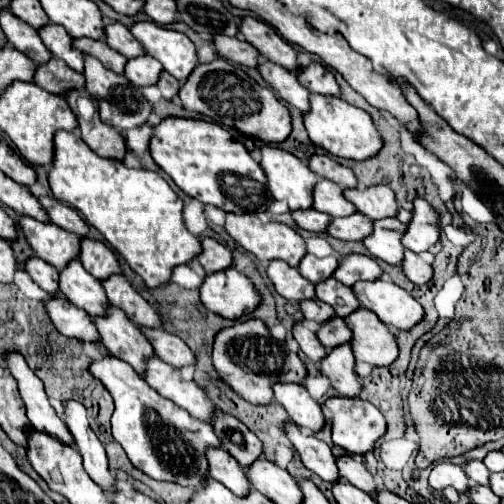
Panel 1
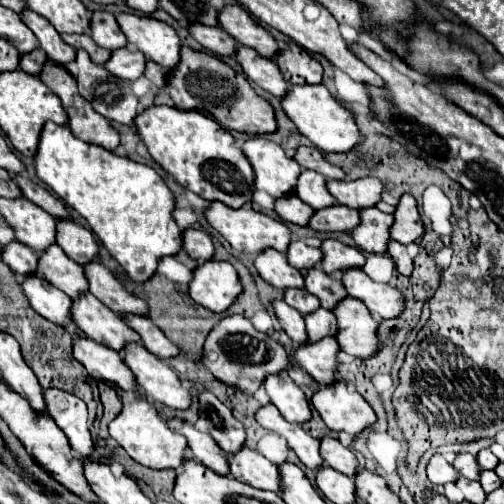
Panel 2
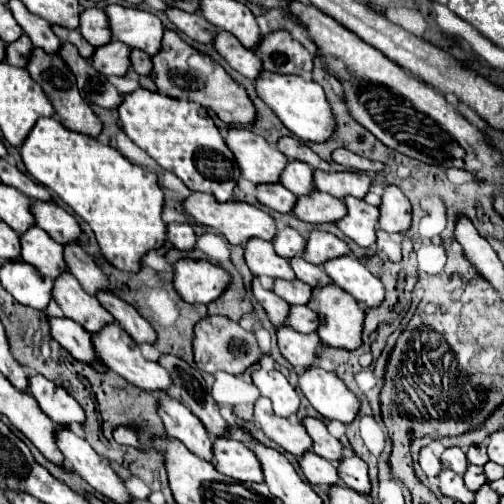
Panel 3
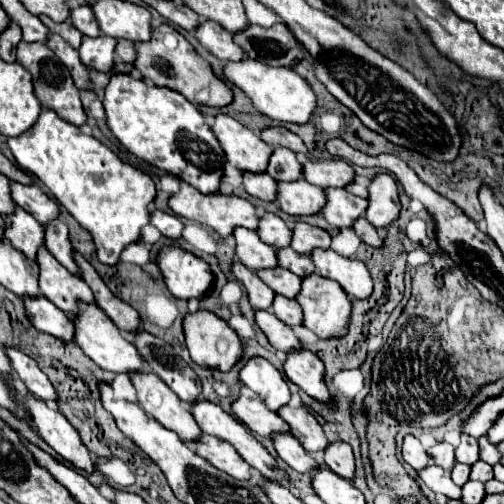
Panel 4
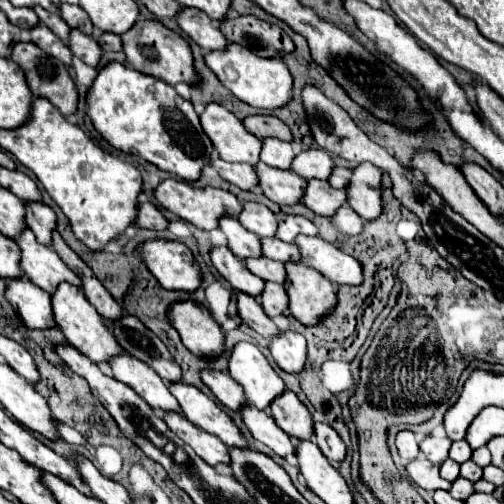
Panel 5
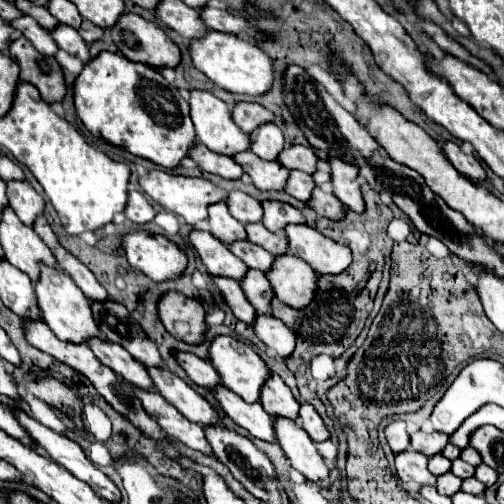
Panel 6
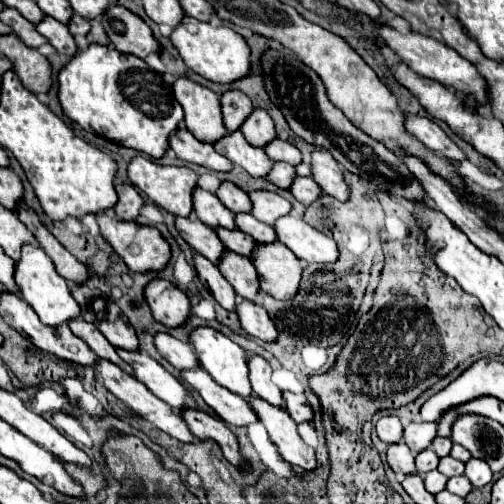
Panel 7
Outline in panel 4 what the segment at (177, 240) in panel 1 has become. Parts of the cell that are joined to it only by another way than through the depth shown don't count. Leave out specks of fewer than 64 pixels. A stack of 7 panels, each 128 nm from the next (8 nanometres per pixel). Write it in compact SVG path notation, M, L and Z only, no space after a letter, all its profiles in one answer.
M42 110L28 132L8 138L8 146L18 166L44 182L56 200L92 234L100 262L114 266L122 250L140 240L142 228L150 224L150 204L156 198L156 186L148 174L122 162L100 140L82 134L80 128L60 120L52 110Z

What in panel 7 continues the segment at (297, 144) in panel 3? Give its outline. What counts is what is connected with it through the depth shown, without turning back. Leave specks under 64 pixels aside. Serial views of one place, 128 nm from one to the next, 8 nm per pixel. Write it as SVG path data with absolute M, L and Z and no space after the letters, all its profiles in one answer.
M228 90L222 98L222 114L224 114L224 124L230 132L240 130L240 124L244 124L244 120L248 118L248 114L254 110L254 104L250 102L250 98L240 92L240 90Z

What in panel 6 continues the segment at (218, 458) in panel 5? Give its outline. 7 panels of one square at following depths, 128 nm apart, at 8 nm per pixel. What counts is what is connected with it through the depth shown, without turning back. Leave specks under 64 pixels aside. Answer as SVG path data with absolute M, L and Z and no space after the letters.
M136 390L136 396L142 400L144 410L164 428L164 432L168 436L172 436L174 440L186 444L192 450L198 450L206 456L212 456L212 446L208 444L208 440L204 438L204 428L200 424L190 422L188 418L184 418L180 412L176 412L176 408L172 408L172 404L168 404L160 394L156 392L144 392L144 390Z

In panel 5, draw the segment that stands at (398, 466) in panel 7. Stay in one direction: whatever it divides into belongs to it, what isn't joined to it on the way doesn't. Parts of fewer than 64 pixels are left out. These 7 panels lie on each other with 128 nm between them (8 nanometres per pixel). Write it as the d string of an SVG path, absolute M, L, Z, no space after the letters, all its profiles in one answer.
M424 456L408 462L406 470L408 470L408 476L424 490L430 490L430 492L448 490L452 486L452 482L448 482L440 476L440 466L434 466Z

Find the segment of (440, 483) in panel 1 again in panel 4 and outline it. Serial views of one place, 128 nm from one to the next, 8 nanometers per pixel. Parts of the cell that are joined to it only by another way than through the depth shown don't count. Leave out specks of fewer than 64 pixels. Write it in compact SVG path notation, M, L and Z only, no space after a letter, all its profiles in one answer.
M410 434L404 438L402 454L404 454L404 460L406 460L414 470L422 470L422 468L428 466L430 456L426 454L424 446L420 444L420 440L414 438L414 436L410 436Z

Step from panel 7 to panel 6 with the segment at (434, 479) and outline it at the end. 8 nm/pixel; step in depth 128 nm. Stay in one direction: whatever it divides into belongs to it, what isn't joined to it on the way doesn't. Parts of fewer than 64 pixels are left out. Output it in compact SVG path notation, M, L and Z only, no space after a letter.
M448 472L444 476L438 476L436 488L444 496L454 496L456 492L460 492L460 484L462 484L462 480L458 476L452 476L452 472Z

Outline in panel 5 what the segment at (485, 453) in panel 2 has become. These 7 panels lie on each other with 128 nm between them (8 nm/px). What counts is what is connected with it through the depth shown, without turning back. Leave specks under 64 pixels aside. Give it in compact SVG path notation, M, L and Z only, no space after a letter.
M460 440L460 442L452 442L452 448L450 448L450 458L458 464L466 462L472 458L472 448L466 440Z

